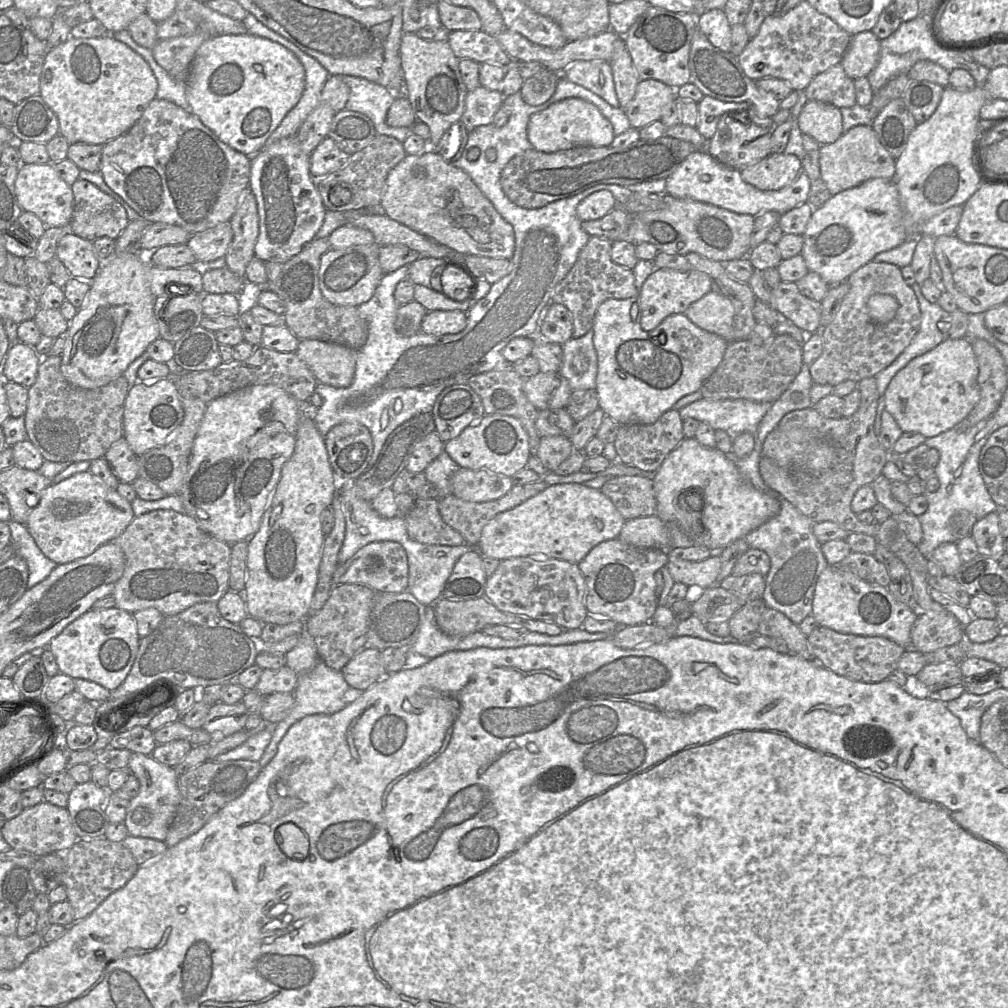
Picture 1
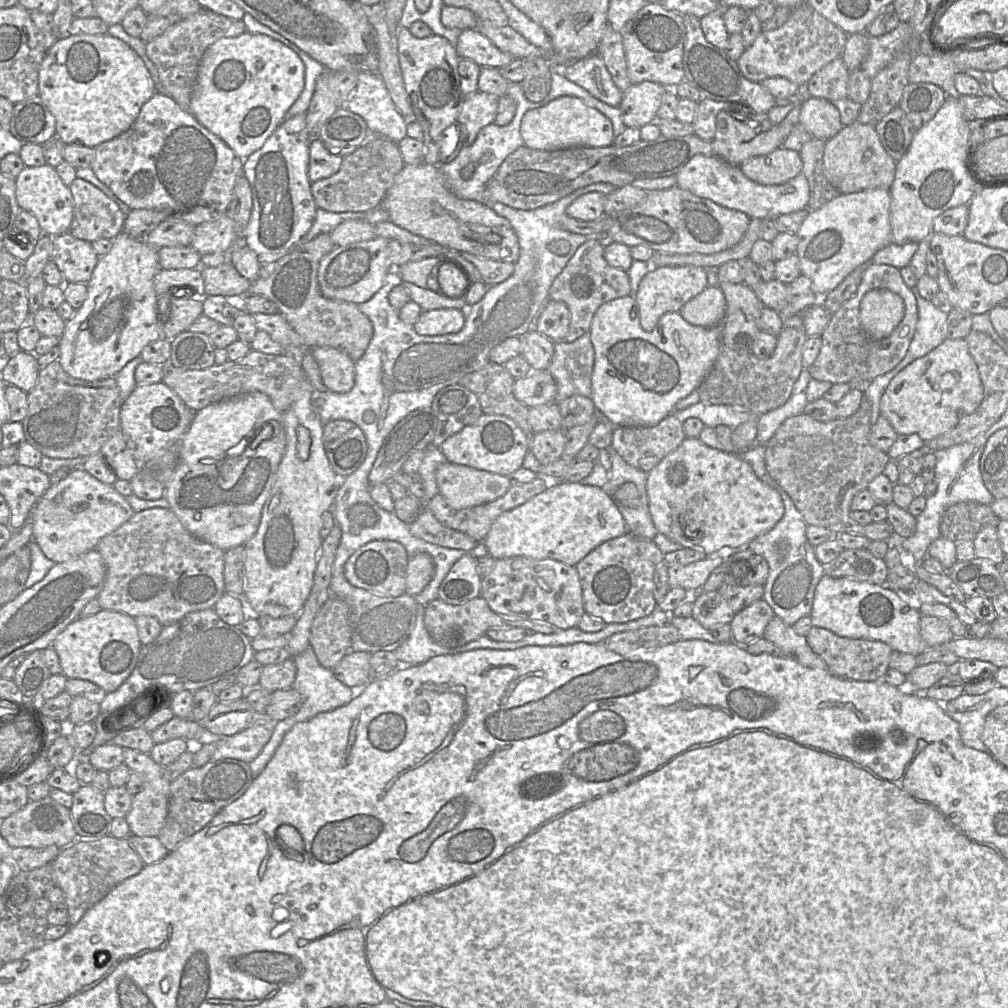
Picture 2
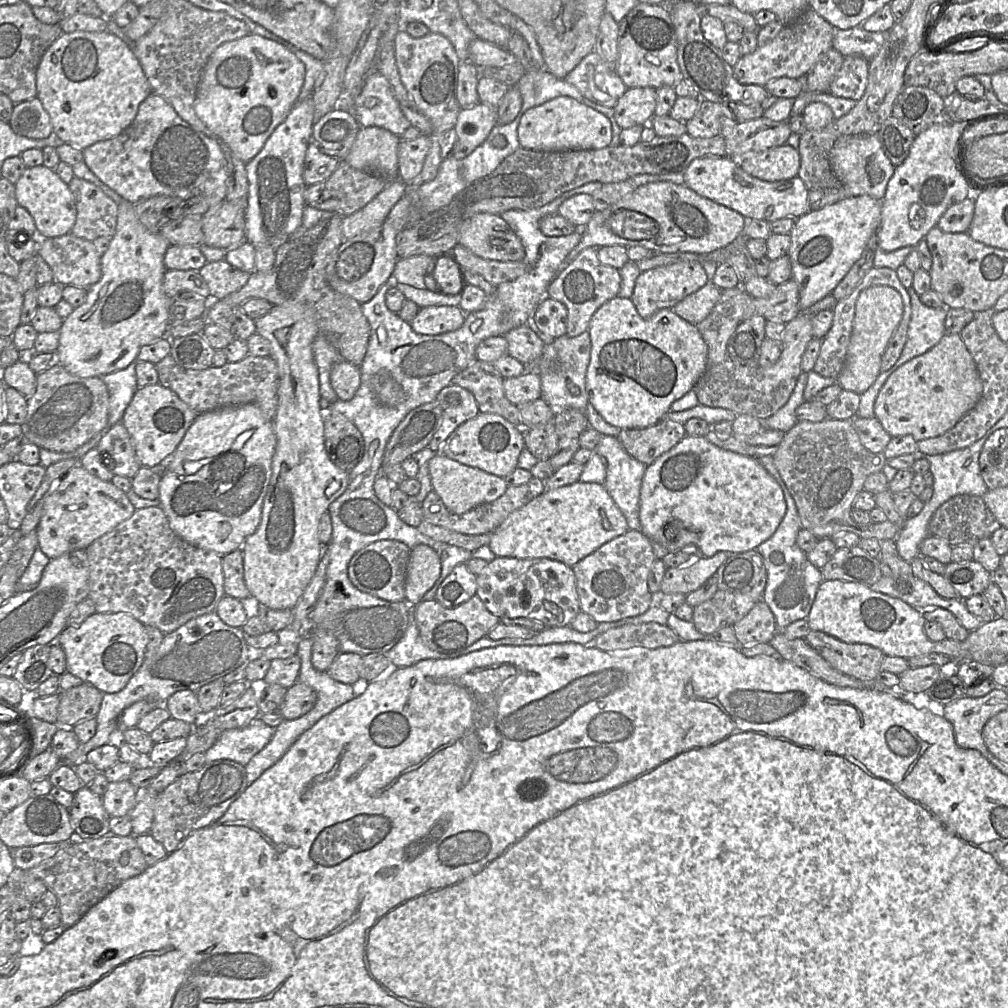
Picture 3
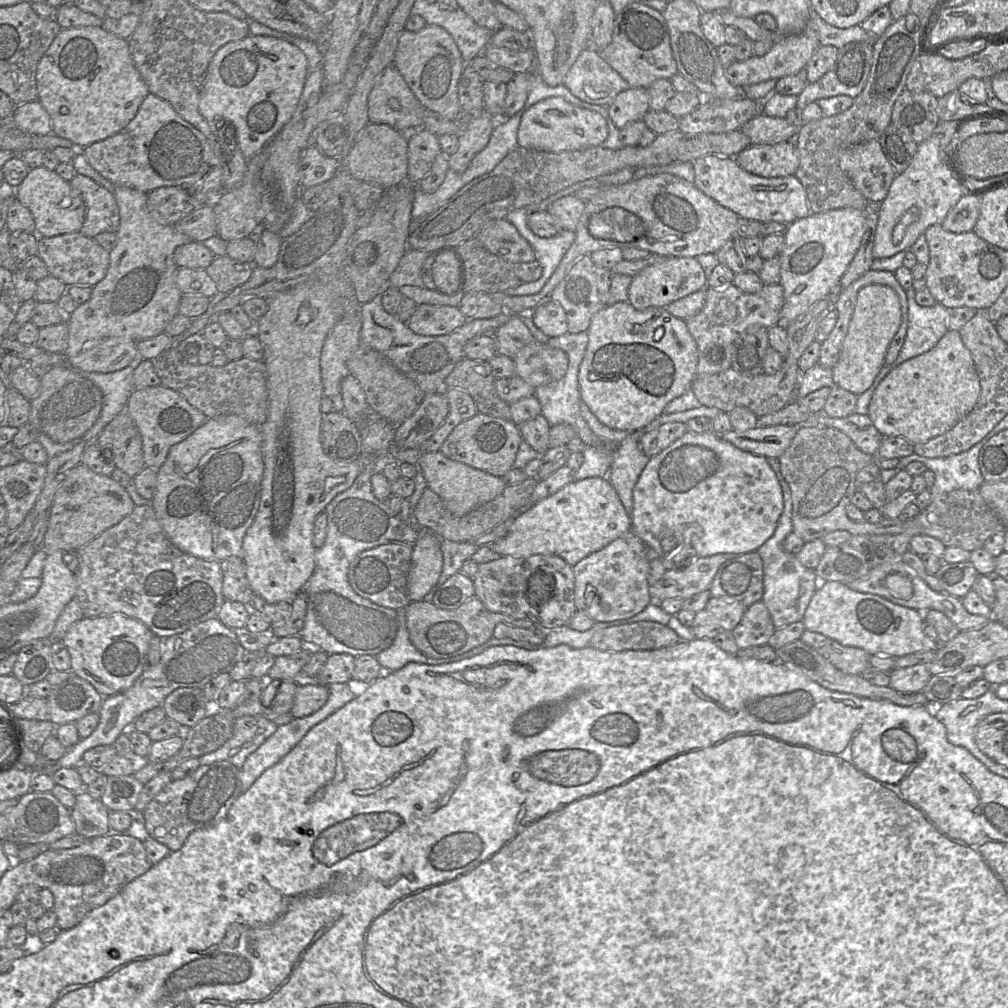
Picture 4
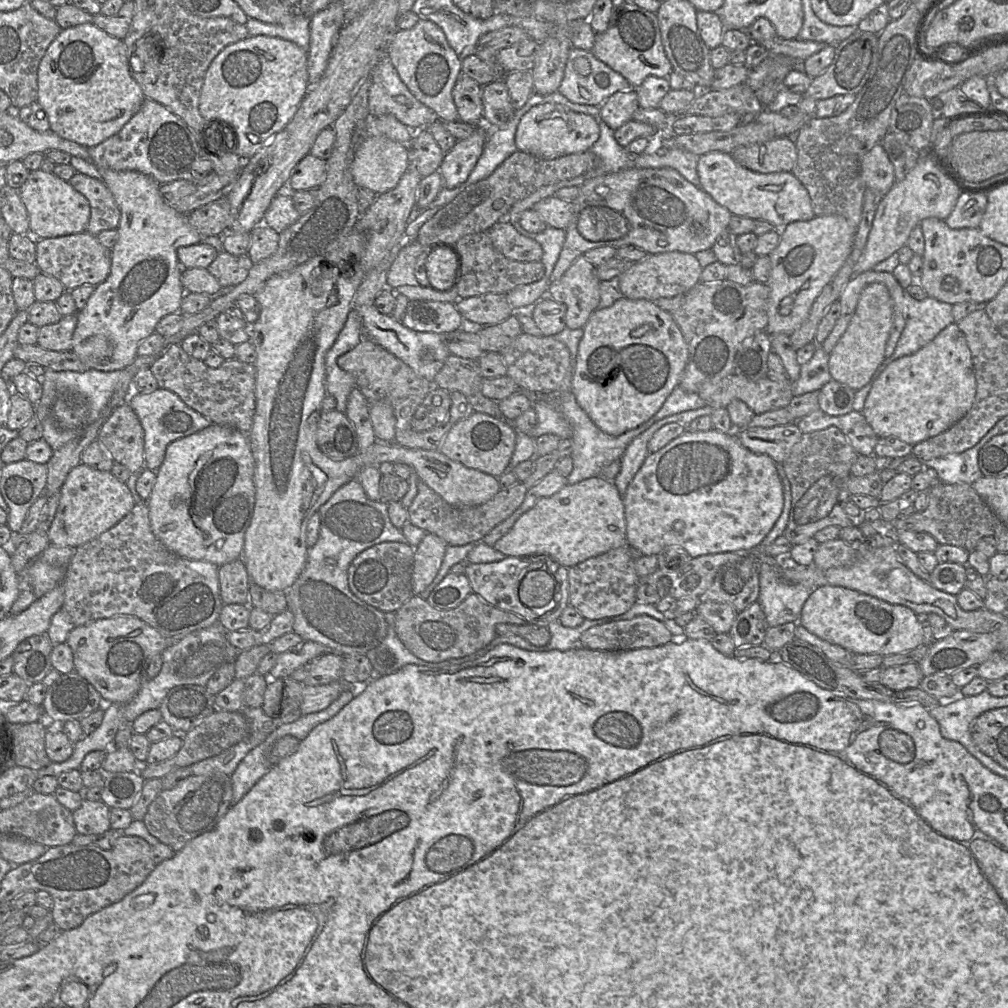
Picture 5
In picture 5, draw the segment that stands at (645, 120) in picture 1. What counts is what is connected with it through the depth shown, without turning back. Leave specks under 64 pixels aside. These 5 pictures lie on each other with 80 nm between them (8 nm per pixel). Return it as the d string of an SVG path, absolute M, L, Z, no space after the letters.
M636 89L618 91L599 106L602 120L613 130L633 119L639 107Z

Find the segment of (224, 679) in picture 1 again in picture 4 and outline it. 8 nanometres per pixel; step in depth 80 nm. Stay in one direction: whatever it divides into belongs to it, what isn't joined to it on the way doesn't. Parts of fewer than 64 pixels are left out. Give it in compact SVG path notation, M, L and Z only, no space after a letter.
M217 617L164 639L162 655L157 664L148 665L127 690L104 697L99 710L99 724L92 734L68 748L59 760L38 771L38 774L52 776L61 768L76 768L82 763L86 751L97 746L114 745L117 738L130 729L141 714L162 707L166 697L174 690L186 687L202 689L220 674L230 673L246 652L239 642L238 632L224 625Z

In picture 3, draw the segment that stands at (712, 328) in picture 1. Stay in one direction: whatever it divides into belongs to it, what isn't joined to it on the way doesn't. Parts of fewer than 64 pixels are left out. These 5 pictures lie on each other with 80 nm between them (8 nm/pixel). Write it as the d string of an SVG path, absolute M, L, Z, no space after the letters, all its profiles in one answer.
M707 282L698 291L687 296L671 309L683 320L696 325L710 314L720 295L721 290L712 282Z

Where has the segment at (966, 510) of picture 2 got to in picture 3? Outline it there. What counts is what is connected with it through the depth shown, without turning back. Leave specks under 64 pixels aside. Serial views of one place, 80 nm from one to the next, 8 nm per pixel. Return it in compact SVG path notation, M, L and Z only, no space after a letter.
M967 494L956 495L943 503L929 522L929 535L944 539L952 547L974 546L984 538L990 538L1001 527L983 500L983 497Z

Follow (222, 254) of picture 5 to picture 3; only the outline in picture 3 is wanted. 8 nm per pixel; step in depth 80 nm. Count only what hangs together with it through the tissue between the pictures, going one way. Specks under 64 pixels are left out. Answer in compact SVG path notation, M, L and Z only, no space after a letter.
M226 259L207 262L198 271L206 281L213 300L223 299L239 290L248 282L251 275L234 267Z

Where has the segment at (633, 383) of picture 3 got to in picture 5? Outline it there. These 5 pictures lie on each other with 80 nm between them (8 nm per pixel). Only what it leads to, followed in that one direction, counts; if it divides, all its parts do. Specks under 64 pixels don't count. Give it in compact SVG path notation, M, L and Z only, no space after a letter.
M622 297L612 306L594 311L585 324L583 331L584 334L579 343L572 378L572 393L575 396L576 402L586 412L593 423L608 435L619 436L629 430L637 428L661 409L674 388L680 384L689 358L688 346L680 328L674 321L671 313L662 310L654 302L645 299L631 300Z

